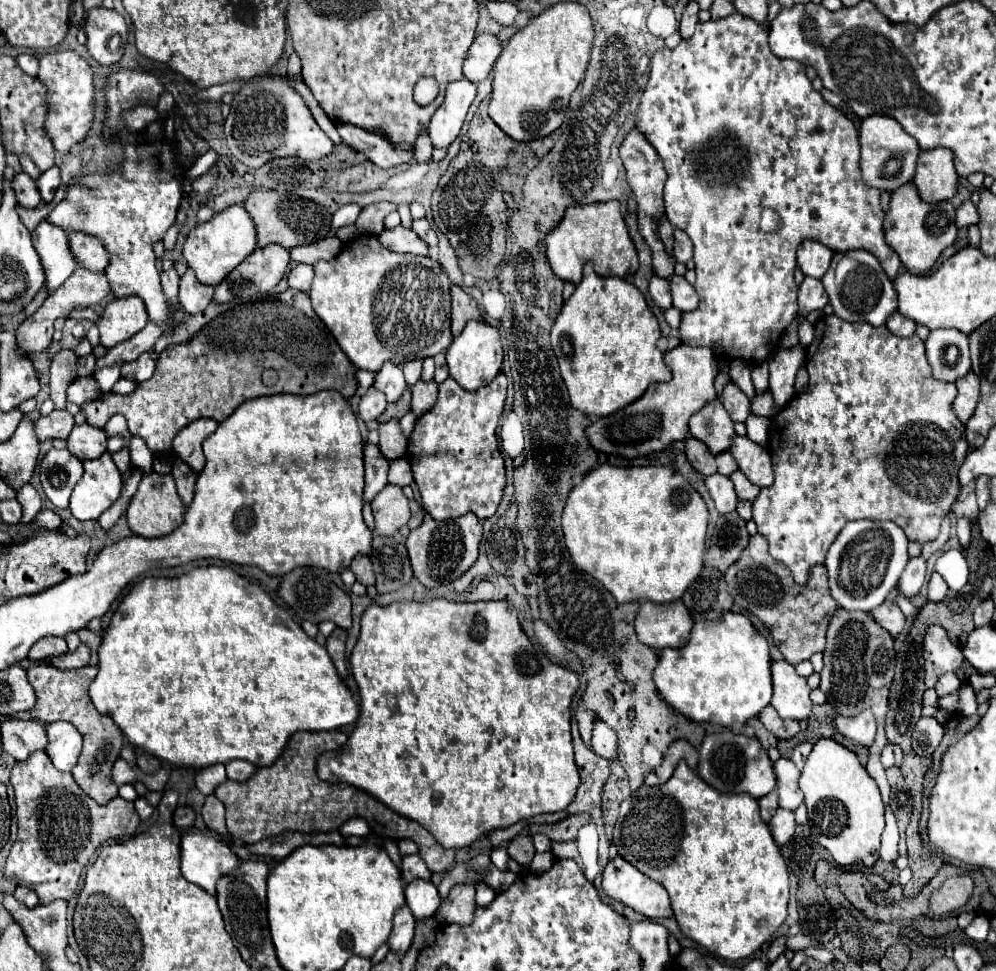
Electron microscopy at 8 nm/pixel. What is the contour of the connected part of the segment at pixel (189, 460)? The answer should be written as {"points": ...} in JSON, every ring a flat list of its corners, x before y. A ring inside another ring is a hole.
{"points":[[200,418,200,420,194,420,190,422,182,434,178,434,172,442,172,448,174,448,174,454,178,458,182,458,196,474,200,474,204,470,204,462,206,462,206,456,202,452,202,442,214,434,218,422,210,420,210,418]]}

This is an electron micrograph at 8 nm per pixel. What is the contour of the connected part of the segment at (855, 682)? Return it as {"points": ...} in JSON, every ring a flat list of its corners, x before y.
{"points":[[838,608,834,612,834,618,830,620,828,632,826,632,826,650,824,650,824,668,822,668,822,682,820,690,826,694,826,704,830,704,840,716,854,716,862,710,872,710,878,722,876,740,870,750,870,760,866,764,868,774,876,780,884,804,888,804,890,786,884,774,884,766,880,764,880,752,886,746,884,736,884,718,886,718,886,704,892,684,892,672,894,672,894,644,892,636,870,618,868,612,846,612]]}

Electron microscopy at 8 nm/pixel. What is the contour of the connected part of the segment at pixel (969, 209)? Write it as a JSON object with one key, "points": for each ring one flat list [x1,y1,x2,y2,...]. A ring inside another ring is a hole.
{"points":[[968,200,964,202,958,210,956,210,956,226,962,228,962,226,970,226,970,224,976,224,978,222,978,212,976,212,976,206]]}

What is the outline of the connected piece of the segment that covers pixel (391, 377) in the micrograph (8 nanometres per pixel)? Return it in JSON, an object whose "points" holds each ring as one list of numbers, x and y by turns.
{"points":[[384,362,384,366,378,370,378,374,374,378,372,388,382,390,382,394,386,396,388,402,396,402,402,396,402,392,406,390,406,380,404,380,402,368,394,366,390,362]]}

